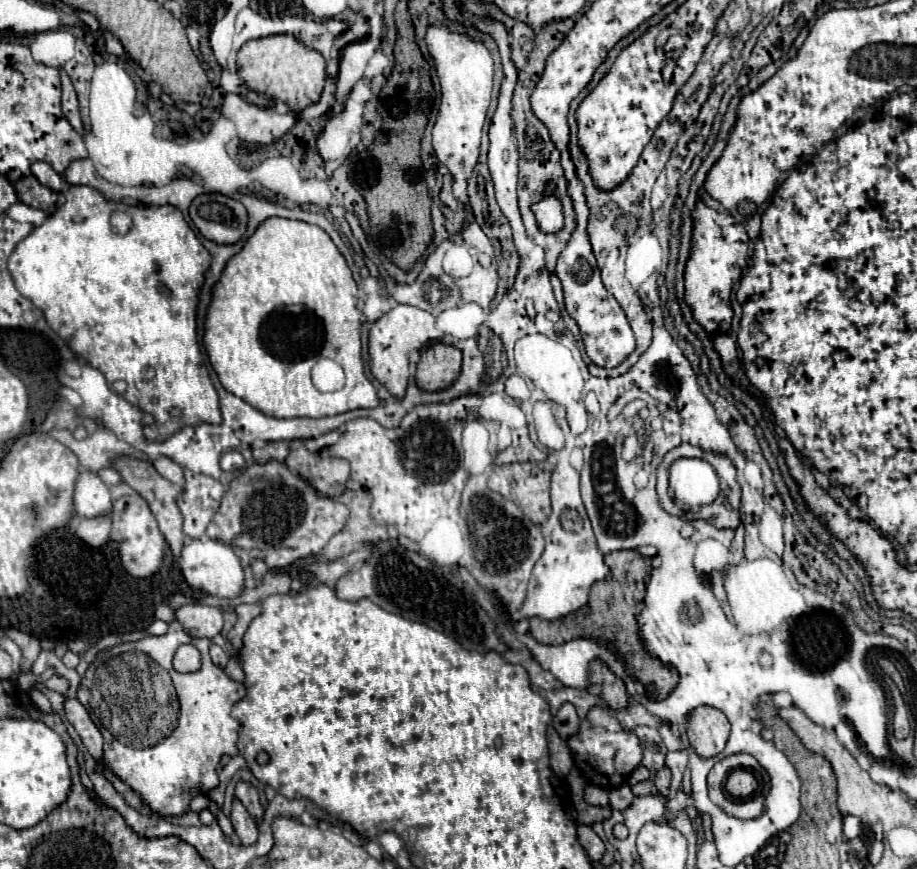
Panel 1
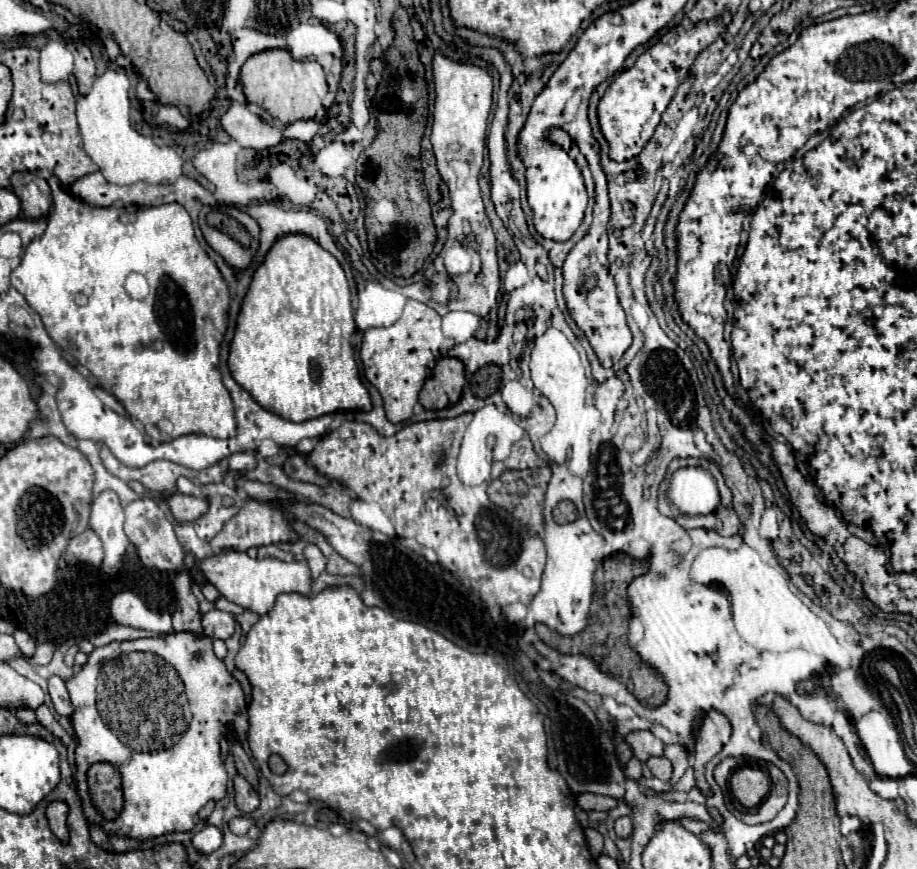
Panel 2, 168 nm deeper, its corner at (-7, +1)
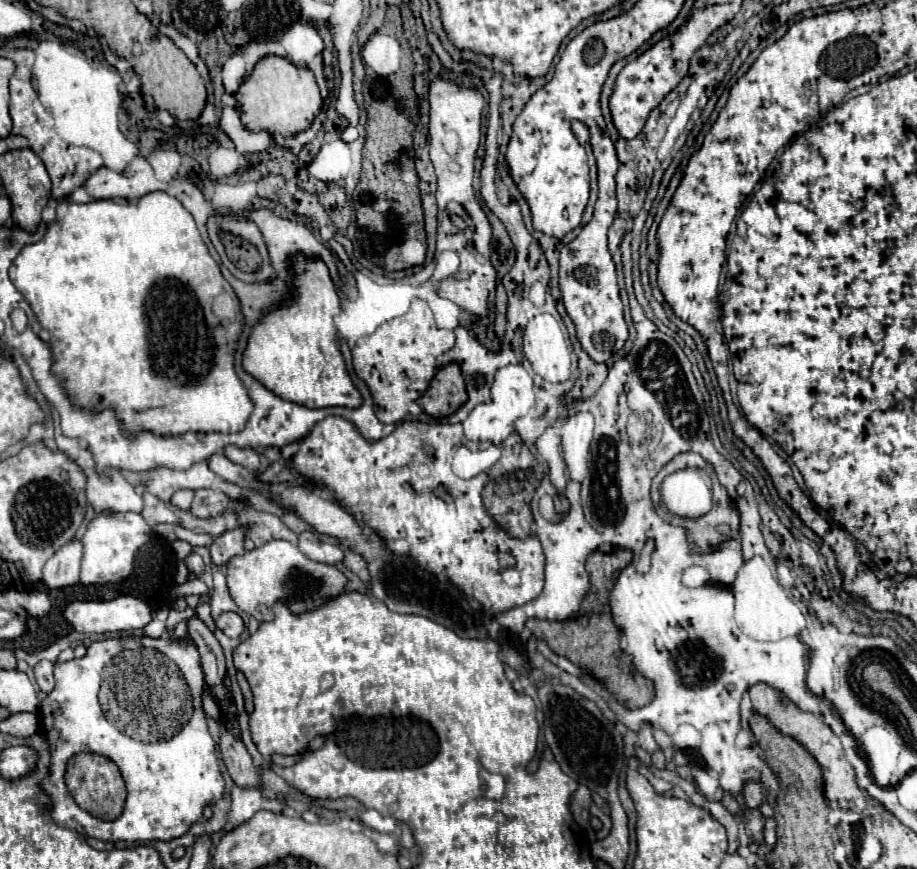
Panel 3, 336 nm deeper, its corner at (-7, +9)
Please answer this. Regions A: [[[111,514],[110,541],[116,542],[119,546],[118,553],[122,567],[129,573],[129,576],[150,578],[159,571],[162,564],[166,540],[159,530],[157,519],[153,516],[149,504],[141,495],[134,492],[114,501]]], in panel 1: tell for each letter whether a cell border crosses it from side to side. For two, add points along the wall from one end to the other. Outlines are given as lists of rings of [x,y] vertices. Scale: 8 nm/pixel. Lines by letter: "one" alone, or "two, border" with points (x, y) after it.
A: one

